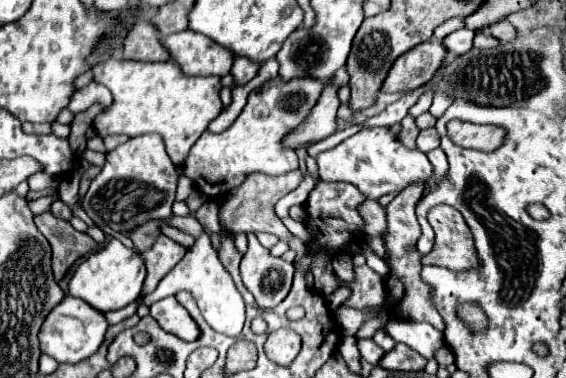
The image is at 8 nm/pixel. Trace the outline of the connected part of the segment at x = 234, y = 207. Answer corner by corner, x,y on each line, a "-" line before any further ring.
300,170
288,172
286,176
262,176
262,174
254,174
248,176
238,188
228,192
228,200
224,210
220,212
220,224
222,228
226,228
230,234
238,234
238,232
270,232
274,236
278,236
282,242
290,242
290,232
284,228
284,224
276,218
274,214
274,204
286,196
288,192
292,192
294,188
298,188
298,184
302,182
302,174

